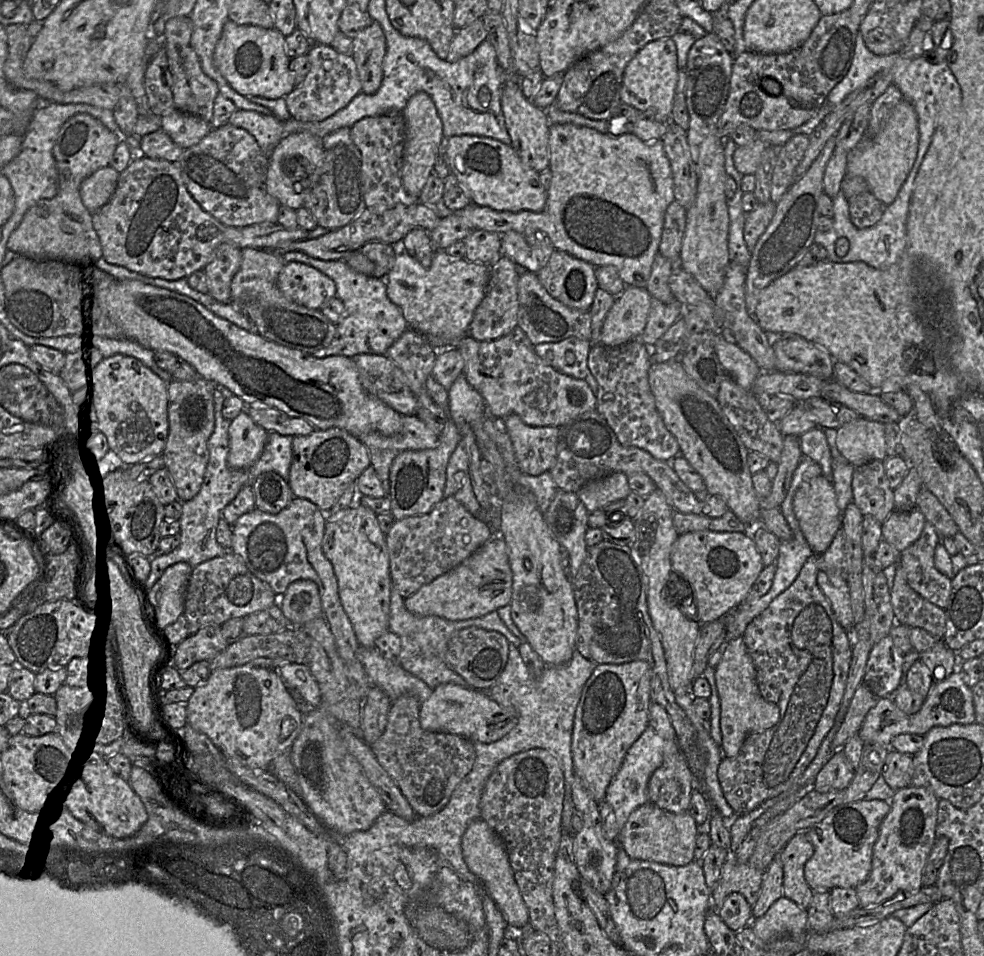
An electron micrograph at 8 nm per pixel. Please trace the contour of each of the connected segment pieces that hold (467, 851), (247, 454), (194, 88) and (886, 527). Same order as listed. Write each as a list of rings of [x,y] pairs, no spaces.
[[[481,818],[471,821],[462,836],[462,853],[469,870],[478,878],[486,893],[493,899],[501,911],[508,926],[523,928],[529,923],[529,912],[520,894],[510,865],[505,845],[496,832]]]
[[[244,410],[231,421],[229,427],[228,465],[233,469],[247,469],[260,458],[268,439],[268,432],[256,424]]]
[[[178,16],[167,21],[164,31],[164,46],[168,67],[172,76],[172,94],[175,109],[210,122],[213,116],[214,101],[219,94],[217,83],[207,76],[200,60],[191,46],[193,25],[189,16]]]
[[[917,508],[894,510],[882,523],[882,538],[902,552],[919,538],[925,523],[923,513]]]

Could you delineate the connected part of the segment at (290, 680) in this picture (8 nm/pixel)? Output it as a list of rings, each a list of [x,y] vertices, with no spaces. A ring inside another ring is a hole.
[[[286,663],[278,669],[286,686],[296,690],[302,700],[314,707],[322,704],[322,697],[318,683],[306,664]]]

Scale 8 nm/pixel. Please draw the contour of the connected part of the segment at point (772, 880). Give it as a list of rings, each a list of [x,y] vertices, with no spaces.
[[[779,854],[763,872],[759,898],[752,908],[753,918],[762,917],[783,895],[783,865]]]

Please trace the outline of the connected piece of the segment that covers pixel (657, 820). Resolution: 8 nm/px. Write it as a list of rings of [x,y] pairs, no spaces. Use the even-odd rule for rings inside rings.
[[[647,803],[630,814],[619,832],[617,843],[632,859],[685,866],[695,860],[694,851],[700,828],[689,812],[674,814]]]

